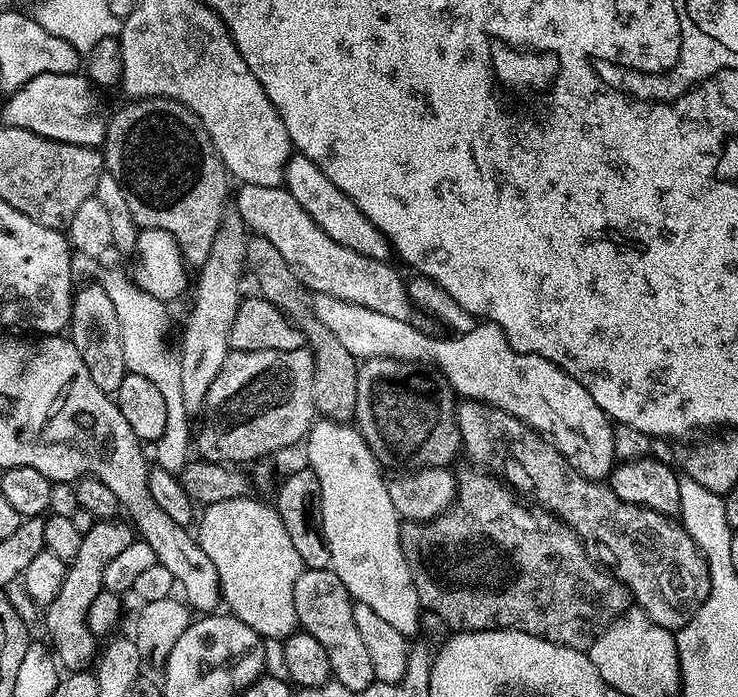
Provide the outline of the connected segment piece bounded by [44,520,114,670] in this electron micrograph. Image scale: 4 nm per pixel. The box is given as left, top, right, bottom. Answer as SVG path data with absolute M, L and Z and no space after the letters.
M101 520L94 524L89 533L81 535L78 554L74 554L74 558L68 564L62 590L58 590L54 602L50 602L44 612L48 627L47 643L57 661L65 669L68 667L68 670L87 669L98 652L98 638L90 630L87 619L90 602L102 591L104 571L114 551L112 526L112 520Z

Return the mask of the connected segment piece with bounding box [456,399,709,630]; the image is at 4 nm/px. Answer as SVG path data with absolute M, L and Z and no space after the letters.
M461 399L456 405L456 425L460 431L460 443L463 451L465 453L468 451L469 458L476 463L473 465L479 466L481 469L487 470L491 475L503 480L513 492L519 494L521 497L527 498L537 509L551 512L556 519L568 525L568 527L580 537L580 543L583 544L586 549L590 550L591 555L595 557L597 561L605 562L604 560L612 560L610 568L616 579L628 587L629 592L632 593L633 601L635 601L638 607L654 622L658 622L658 626L679 630L680 627L692 617L698 605L708 597L708 564L704 561L704 554L700 551L700 547L692 541L690 534L686 534L684 525L677 522L673 517L663 516L661 512L643 508L641 504L622 502L622 498L618 498L618 494L614 494L607 483L586 479L581 472L577 472L576 469L564 459L563 454L559 452L549 440L544 439L540 433L534 431L528 424L524 424L518 418L511 416L506 410L494 408L491 404L482 404L478 400Z

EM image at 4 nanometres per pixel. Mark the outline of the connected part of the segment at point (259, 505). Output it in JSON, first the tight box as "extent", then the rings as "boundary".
{"extent":[198,495,304,641],"boundary":[[[251,495],[238,498],[226,498],[226,502],[214,502],[199,513],[200,532],[198,539],[202,550],[214,562],[214,570],[218,570],[220,578],[220,595],[223,603],[228,604],[227,611],[238,617],[250,630],[254,630],[264,639],[285,641],[297,631],[298,621],[294,610],[294,582],[304,573],[302,558],[298,558],[298,550],[290,542],[290,534],[286,534],[286,526],[282,526],[282,518],[276,513],[271,503],[263,504],[260,500],[252,500]]]}

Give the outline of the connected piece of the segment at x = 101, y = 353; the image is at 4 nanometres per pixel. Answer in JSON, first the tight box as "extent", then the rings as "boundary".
{"extent":[68,283,128,394],"boundary":[[[101,283],[88,284],[75,291],[68,337],[78,354],[81,355],[86,370],[90,371],[90,378],[93,379],[94,384],[107,394],[114,394],[128,371],[125,366],[118,313],[115,311],[114,302],[110,300],[110,296],[106,294]]]}

